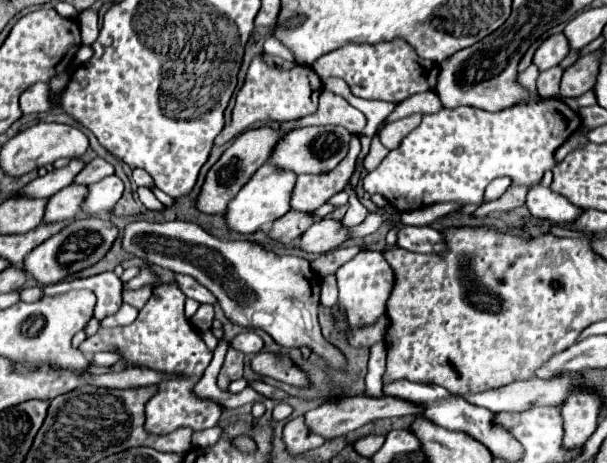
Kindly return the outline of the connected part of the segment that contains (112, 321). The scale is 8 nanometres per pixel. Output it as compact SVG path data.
M124 304L116 314L104 318L104 320L100 322L100 326L106 326L106 328L126 326L126 324L132 324L132 322L136 320L136 316L138 316L138 310L136 310L134 306L130 306L130 304Z

